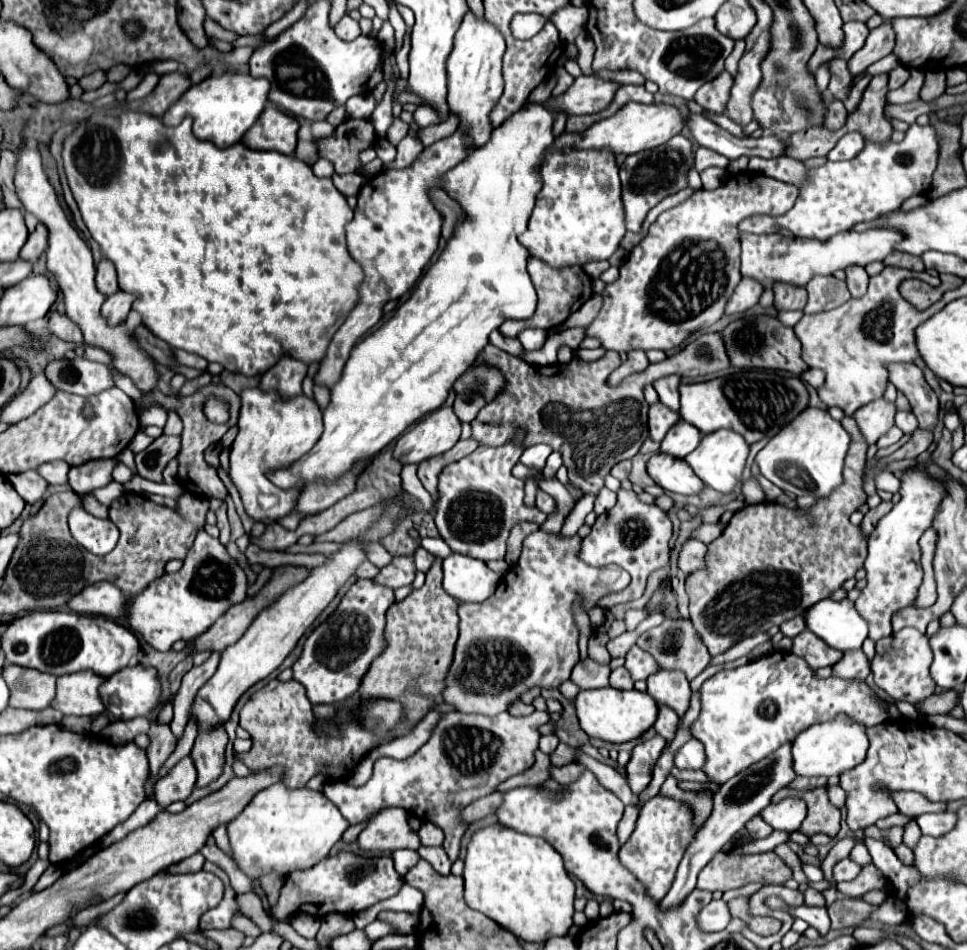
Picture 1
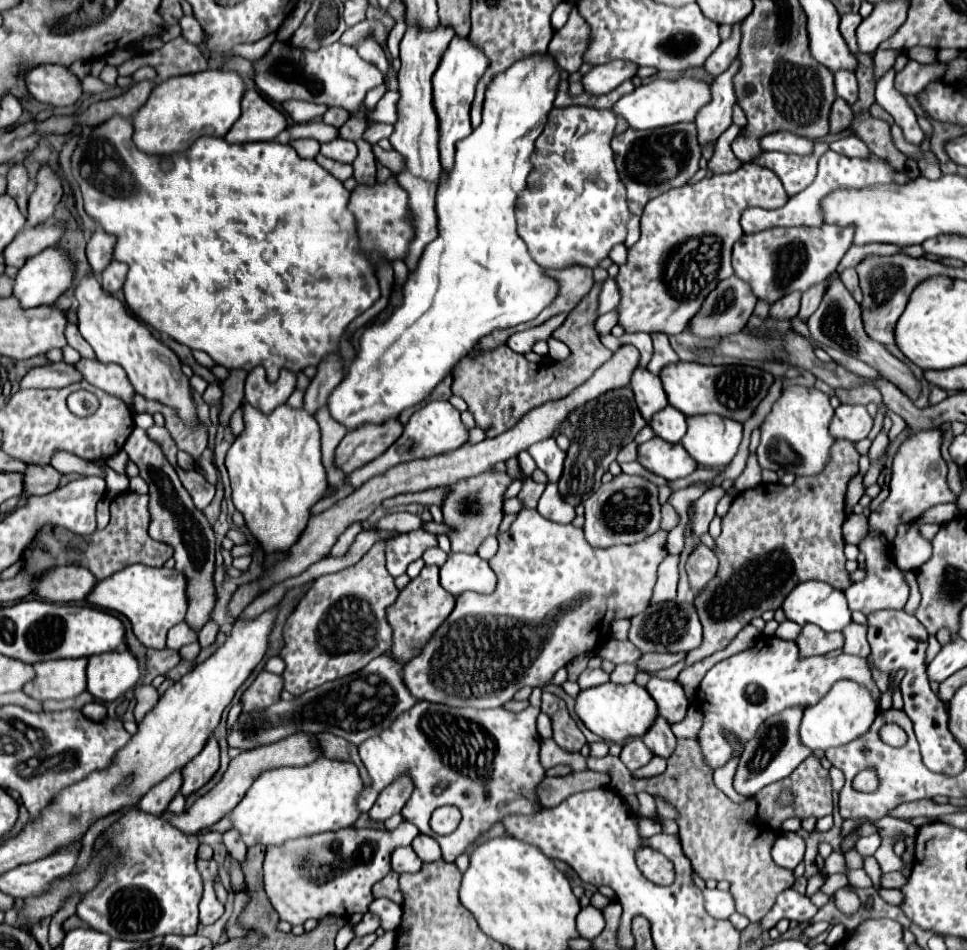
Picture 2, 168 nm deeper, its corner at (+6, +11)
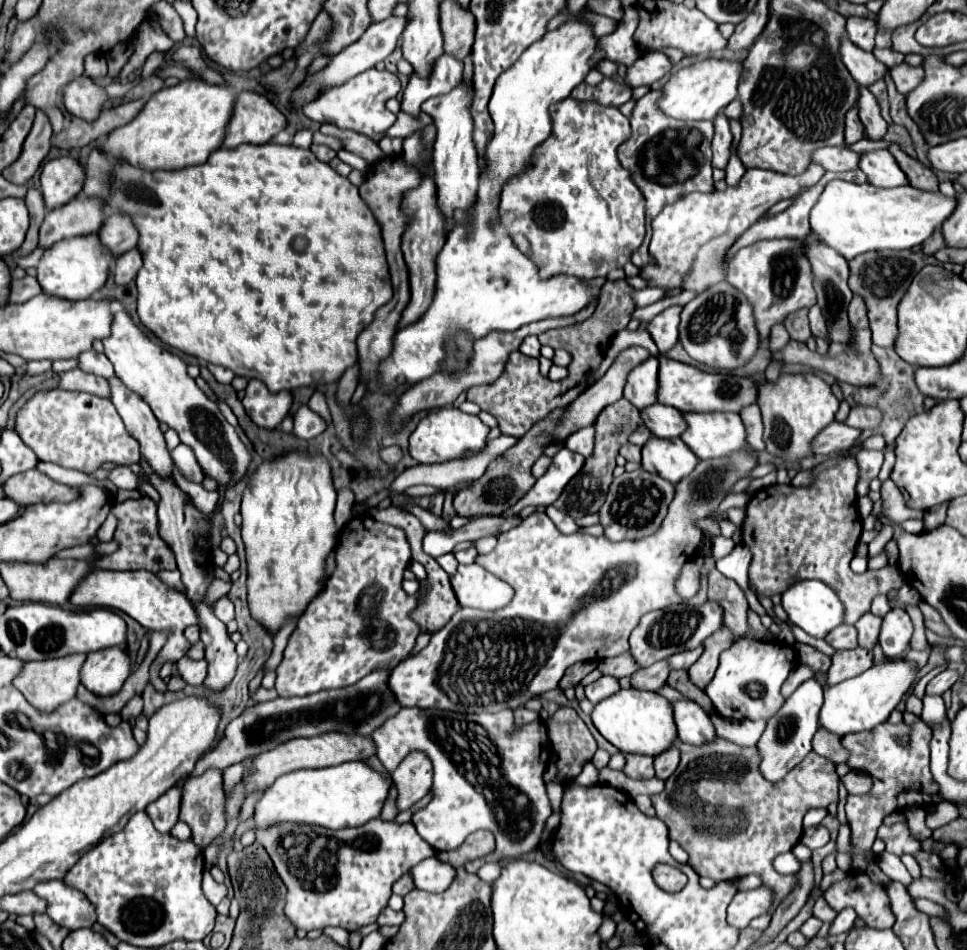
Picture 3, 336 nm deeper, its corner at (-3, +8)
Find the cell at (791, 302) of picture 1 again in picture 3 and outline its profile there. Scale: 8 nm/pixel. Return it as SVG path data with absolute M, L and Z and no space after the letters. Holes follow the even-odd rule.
M802 308L802 310L792 312L792 314L784 320L784 326L786 326L786 330L790 332L792 340L808 342L808 340L812 338L810 324L808 324L808 308Z

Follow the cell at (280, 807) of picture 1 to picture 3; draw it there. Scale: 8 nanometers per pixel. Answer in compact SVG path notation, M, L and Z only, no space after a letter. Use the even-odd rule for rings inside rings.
M344 762L328 768L294 770L280 776L256 804L256 828L268 828L276 822L318 824L324 828L350 828L366 824L380 816L392 780L372 770L366 762Z

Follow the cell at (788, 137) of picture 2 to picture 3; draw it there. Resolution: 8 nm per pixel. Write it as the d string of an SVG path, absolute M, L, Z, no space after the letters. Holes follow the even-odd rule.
M838 146L838 148L818 148L812 154L812 160L816 164L822 164L826 170L830 172L848 172L848 170L856 170L860 164L860 154L852 152L850 148Z

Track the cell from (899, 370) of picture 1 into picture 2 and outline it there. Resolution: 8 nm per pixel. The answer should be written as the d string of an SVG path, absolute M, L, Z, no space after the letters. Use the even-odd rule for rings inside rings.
M831 279L831 285L823 297L823 303L819 305L819 309L809 317L807 321L809 331L813 335L813 339L817 339L823 345L829 345L849 357L855 357L859 361L865 361L867 365L875 367L887 381L891 381L895 387L899 387L911 401L917 401L921 395L921 383L917 381L917 377L913 375L913 371L909 369L907 363L903 363L901 359L897 359L895 355L891 355L885 345L875 343L865 331L863 331L863 321L861 321L861 305L851 297L851 293L843 287L841 279Z

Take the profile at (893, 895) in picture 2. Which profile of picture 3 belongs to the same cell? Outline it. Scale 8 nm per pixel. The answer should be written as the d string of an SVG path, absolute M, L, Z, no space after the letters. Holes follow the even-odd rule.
M920 898L920 900L914 900L916 902L916 908L922 910L924 914L928 916L942 916L942 914L948 914L946 908L938 902L932 902L932 900L926 900L926 898Z

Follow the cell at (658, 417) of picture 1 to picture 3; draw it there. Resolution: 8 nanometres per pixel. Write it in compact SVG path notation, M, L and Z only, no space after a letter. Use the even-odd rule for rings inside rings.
M648 358L632 374L628 374L628 382L624 386L624 398L632 402L638 410L656 402L658 390L658 358Z

